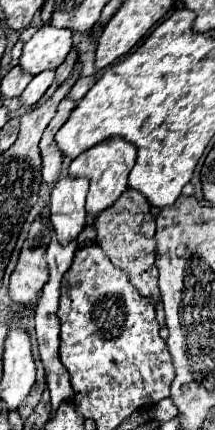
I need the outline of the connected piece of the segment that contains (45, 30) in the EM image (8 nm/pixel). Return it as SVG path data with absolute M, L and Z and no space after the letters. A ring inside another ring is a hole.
M43 25L25 45L19 59L19 67L29 75L37 75L45 69L57 69L73 47L73 33L69 29L55 29Z

